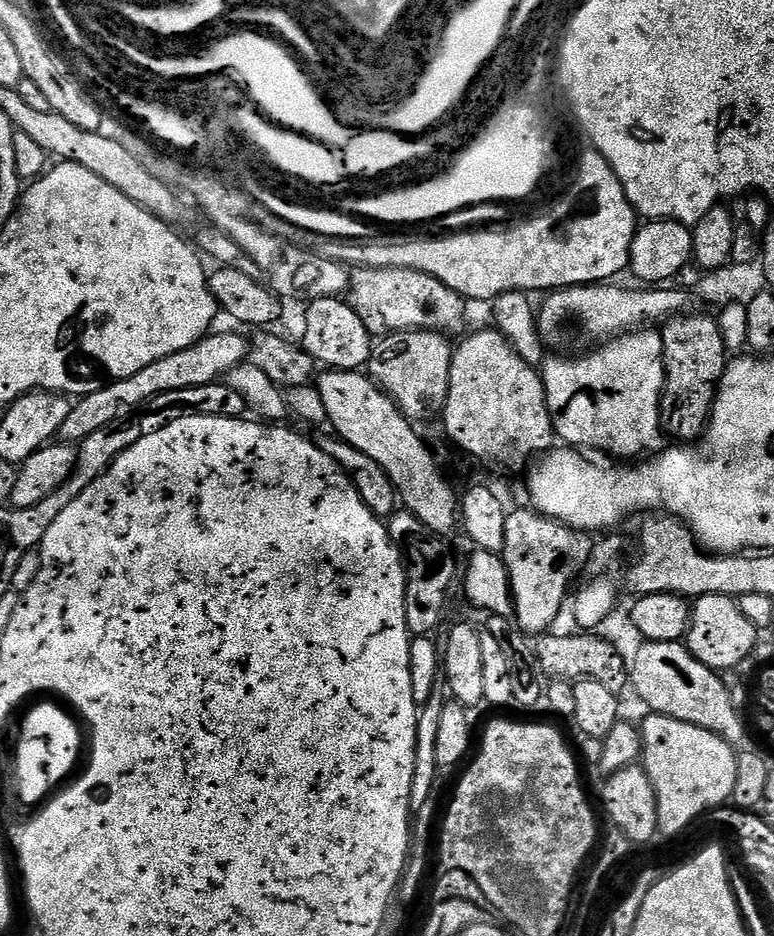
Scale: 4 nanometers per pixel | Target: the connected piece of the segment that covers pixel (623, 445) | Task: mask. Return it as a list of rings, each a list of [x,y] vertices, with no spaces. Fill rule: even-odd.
[[[633,330],[575,358],[556,354],[545,359],[542,375],[548,413],[552,419],[553,433],[559,439],[561,436],[565,445],[589,453],[632,456],[628,458],[644,458],[655,453],[652,451],[659,446],[660,432],[662,433],[660,397],[664,394],[664,337],[659,331],[648,331]]]

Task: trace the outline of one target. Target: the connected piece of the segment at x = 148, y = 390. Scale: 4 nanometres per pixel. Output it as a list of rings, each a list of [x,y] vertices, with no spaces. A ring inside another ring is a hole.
[[[220,332],[217,336],[209,334],[194,346],[162,358],[130,378],[105,383],[102,390],[94,390],[94,394],[86,394],[73,403],[70,418],[66,418],[60,427],[59,439],[66,444],[79,445],[80,441],[90,438],[90,434],[102,430],[102,426],[110,426],[110,422],[155,396],[223,381],[232,369],[248,360],[248,345],[249,341],[243,340],[236,332]]]

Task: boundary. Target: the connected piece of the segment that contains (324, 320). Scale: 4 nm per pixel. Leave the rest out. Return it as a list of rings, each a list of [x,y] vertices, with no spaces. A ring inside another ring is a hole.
[[[328,297],[307,303],[305,334],[300,344],[319,365],[337,371],[359,371],[372,356],[374,338],[347,301],[339,297]]]

